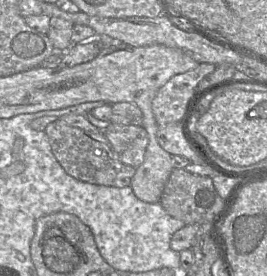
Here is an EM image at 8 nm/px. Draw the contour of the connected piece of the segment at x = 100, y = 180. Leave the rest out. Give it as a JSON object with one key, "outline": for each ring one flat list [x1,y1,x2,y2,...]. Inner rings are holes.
{"outline":[[59,120,51,122,44,130,51,150,64,171,73,178,103,186,123,188,130,186,136,168,119,160,104,132,84,131]]}

